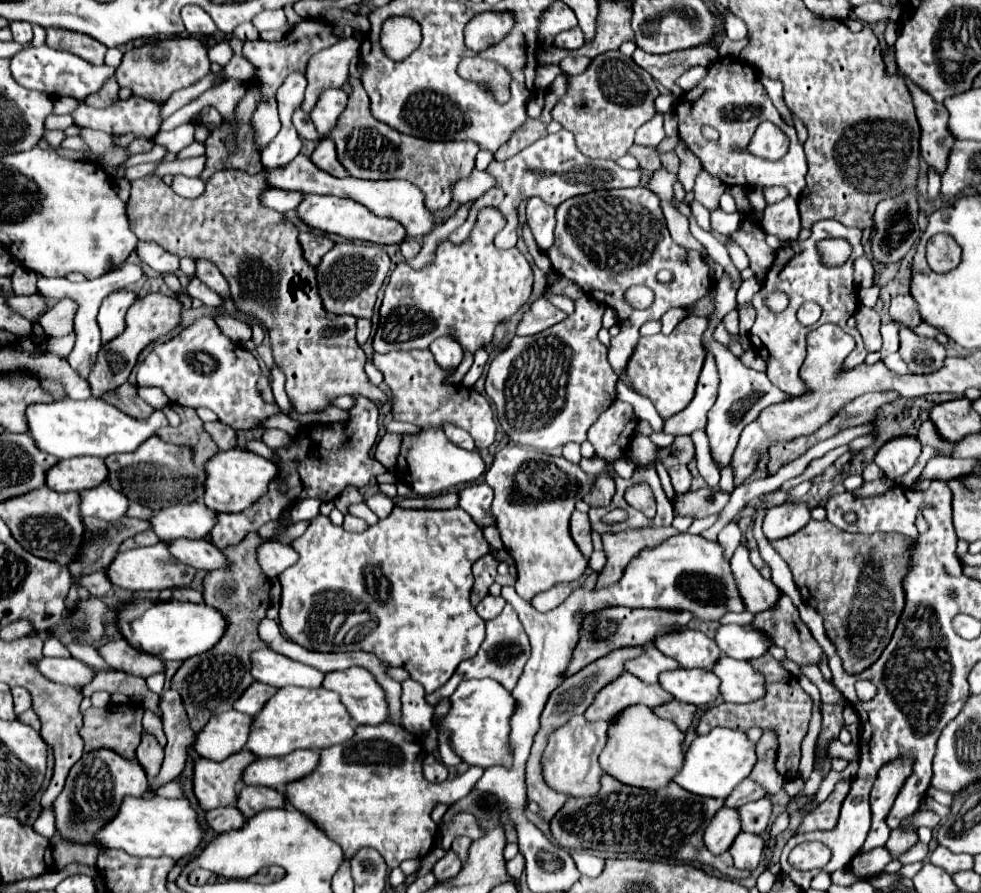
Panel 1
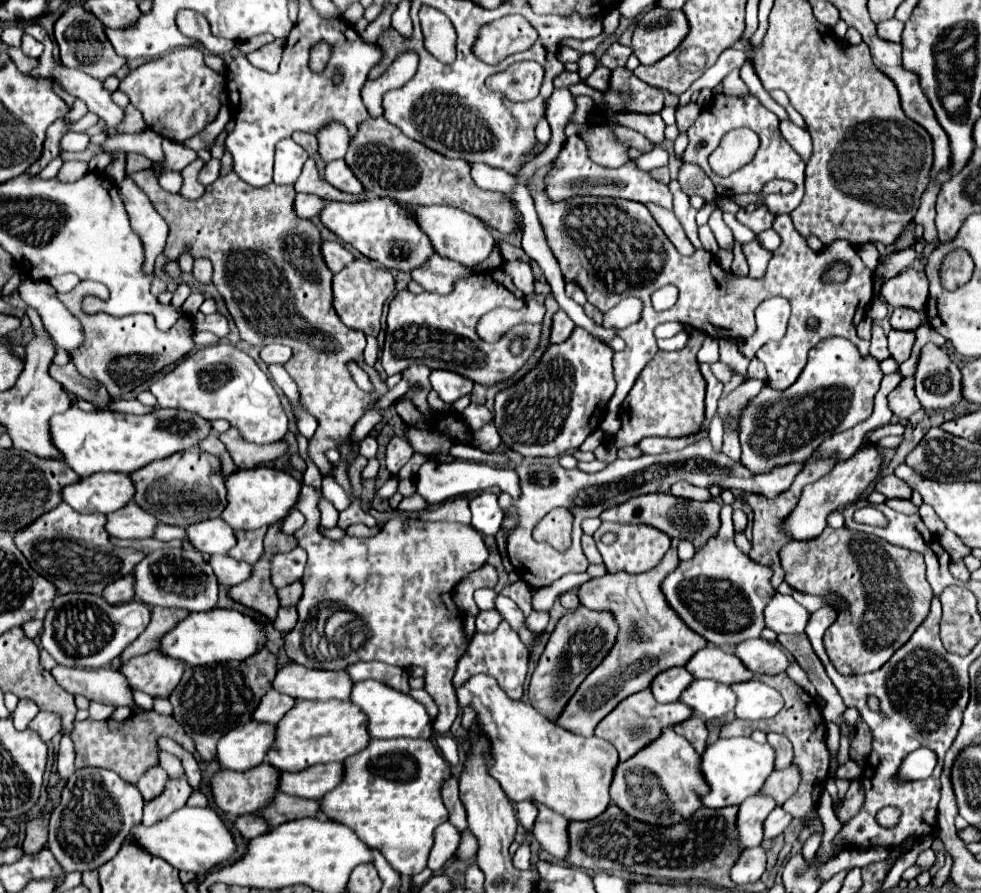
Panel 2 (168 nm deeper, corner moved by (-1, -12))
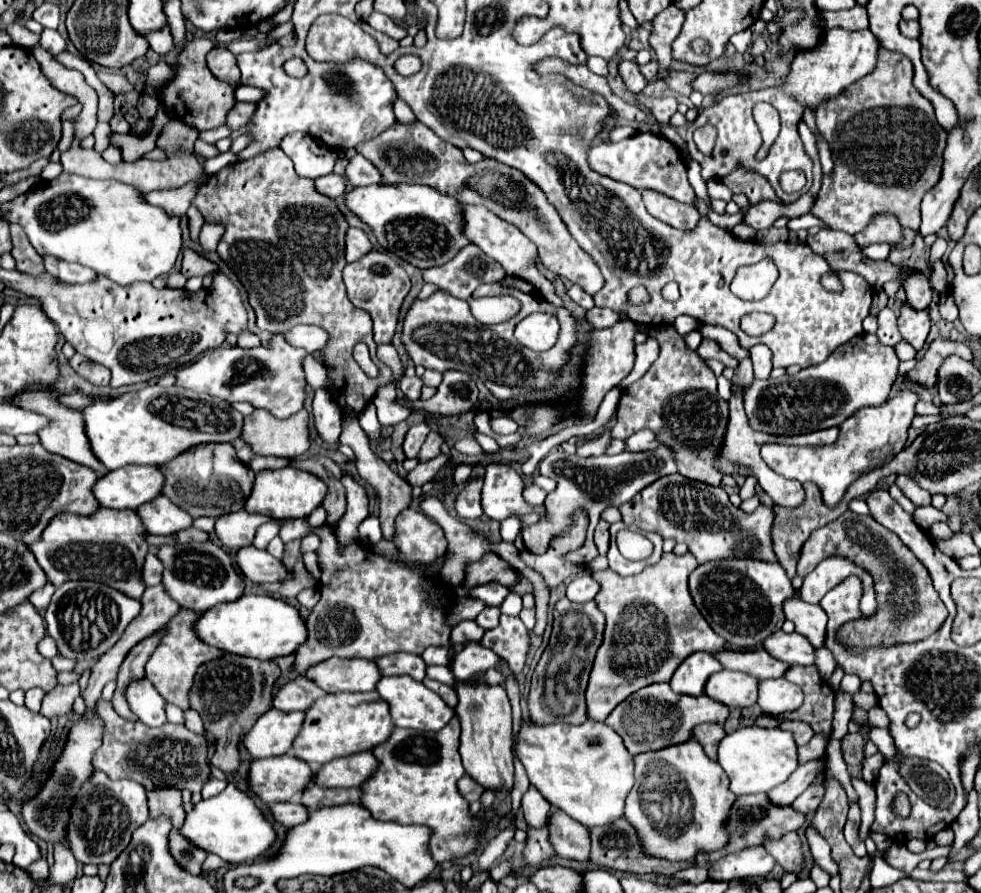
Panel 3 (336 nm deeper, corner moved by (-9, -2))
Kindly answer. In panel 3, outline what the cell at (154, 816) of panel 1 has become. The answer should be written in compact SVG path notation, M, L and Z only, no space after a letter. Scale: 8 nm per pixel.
M232 783L216 797L202 799L190 813L186 813L184 825L180 827L180 835L194 847L214 853L226 863L246 863L254 861L258 855L268 851L274 843L274 829L268 819L260 813L254 801L238 791Z

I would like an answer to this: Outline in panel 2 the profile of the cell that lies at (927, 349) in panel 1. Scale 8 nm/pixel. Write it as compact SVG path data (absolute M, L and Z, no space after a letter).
M934 343L922 349L916 371L916 397L924 409L948 409L962 401L962 375L950 355Z

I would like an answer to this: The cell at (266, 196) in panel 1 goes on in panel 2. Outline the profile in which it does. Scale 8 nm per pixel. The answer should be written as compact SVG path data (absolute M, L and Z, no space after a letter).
M298 193L294 209L296 209L298 217L312 219L312 217L320 215L320 209L324 209L324 205L326 205L326 201L320 199L320 197L314 197L310 193Z

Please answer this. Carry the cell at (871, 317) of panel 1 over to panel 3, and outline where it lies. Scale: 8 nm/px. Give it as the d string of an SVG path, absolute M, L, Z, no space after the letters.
M886 307L878 313L878 333L876 335L882 345L890 345L890 347L894 347L898 341L902 341L898 327L896 327L896 315L892 309Z

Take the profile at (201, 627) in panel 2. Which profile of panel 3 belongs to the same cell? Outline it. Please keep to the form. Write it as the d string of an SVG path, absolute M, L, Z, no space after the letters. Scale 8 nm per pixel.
M242 595L232 603L222 603L204 611L194 623L196 625L192 627L192 631L202 643L228 653L256 659L274 659L280 655L290 655L306 639L306 627L298 611L288 603L268 595Z

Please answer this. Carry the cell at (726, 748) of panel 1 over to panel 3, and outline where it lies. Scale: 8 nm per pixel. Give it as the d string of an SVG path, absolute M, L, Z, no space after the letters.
M742 727L726 735L718 747L718 763L730 777L730 791L740 797L748 793L766 793L776 785L784 783L790 773L798 767L796 743L790 731L782 729L762 729L762 727Z

